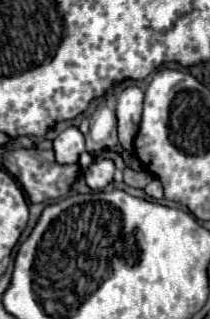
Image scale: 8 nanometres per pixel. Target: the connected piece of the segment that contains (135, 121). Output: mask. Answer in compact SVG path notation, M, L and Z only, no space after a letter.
M139 87L123 89L117 99L117 121L119 121L119 145L123 149L133 149L133 137L141 127L141 101L143 91Z

